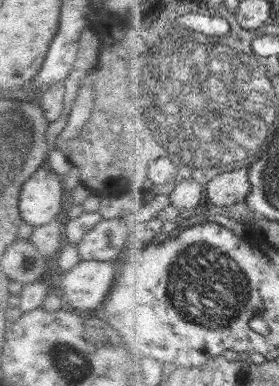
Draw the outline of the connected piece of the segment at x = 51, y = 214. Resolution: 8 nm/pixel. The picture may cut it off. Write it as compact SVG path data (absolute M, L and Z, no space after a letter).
M47 165L27 179L18 197L18 210L24 223L33 227L45 225L61 215L62 180Z

